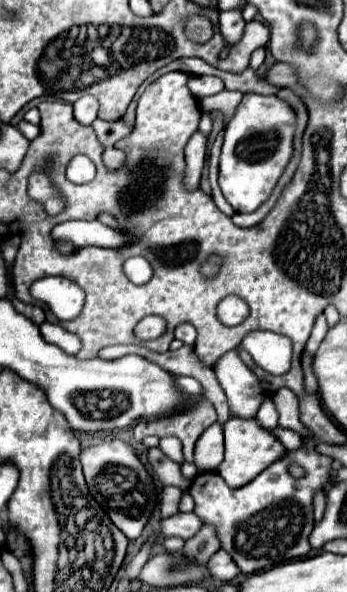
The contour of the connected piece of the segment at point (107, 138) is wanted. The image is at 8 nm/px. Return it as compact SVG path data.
M135 99L131 101L129 109L125 111L125 115L117 121L103 121L103 119L97 119L91 127L95 129L97 133L97 139L103 147L113 147L115 141L119 141L123 135L127 135L131 129L133 129L133 123L135 123Z

